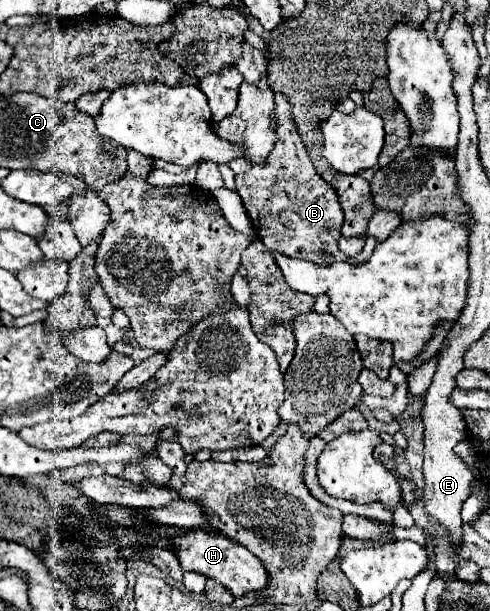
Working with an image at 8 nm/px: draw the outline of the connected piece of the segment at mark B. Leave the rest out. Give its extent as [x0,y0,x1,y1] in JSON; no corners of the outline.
[236,92,348,266]

